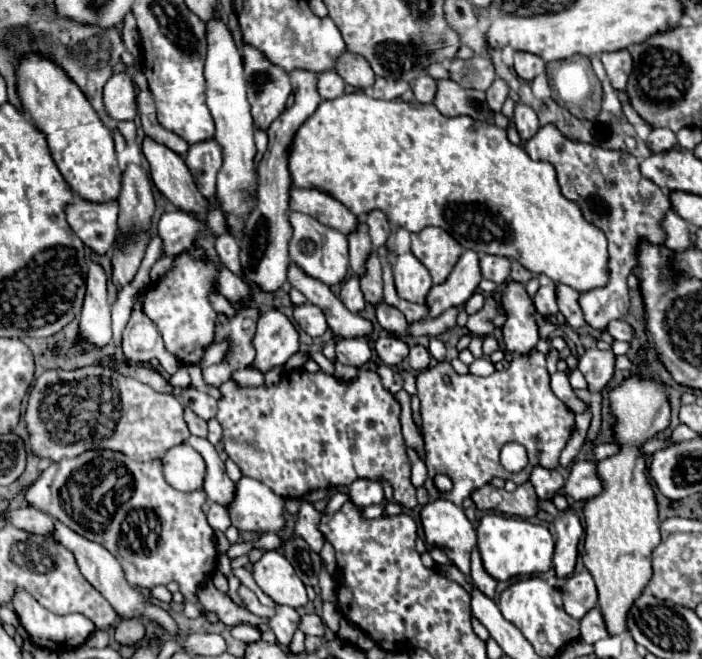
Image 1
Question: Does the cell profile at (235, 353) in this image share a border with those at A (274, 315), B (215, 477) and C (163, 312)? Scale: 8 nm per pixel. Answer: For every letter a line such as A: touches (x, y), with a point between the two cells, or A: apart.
A: touches (253, 338)
B: apart
C: touches (214, 327)

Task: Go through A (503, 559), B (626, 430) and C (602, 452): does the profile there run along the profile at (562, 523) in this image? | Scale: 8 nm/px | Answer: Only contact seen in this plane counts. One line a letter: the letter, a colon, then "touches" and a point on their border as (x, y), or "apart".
A: touches (554, 547)
B: touches (583, 528)
C: apart

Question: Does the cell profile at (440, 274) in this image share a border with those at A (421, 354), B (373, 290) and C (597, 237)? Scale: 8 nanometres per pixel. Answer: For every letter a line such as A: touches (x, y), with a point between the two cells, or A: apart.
A: apart
B: apart
C: touches (445, 231)

